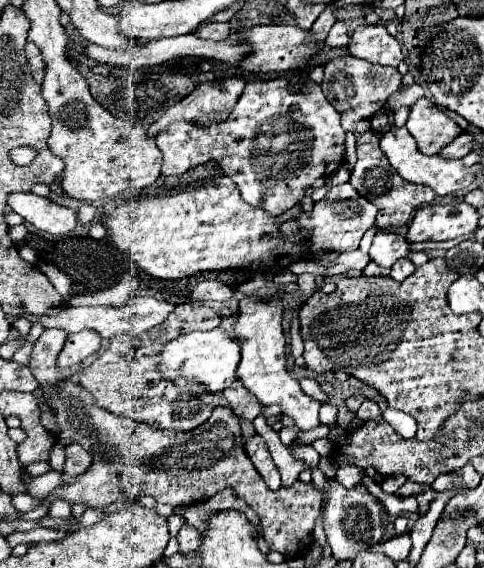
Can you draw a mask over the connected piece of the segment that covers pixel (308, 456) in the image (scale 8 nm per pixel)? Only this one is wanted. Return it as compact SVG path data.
M300 445L298 449L290 449L290 451L292 451L292 455L294 455L296 459L300 459L300 461L304 461L304 463L308 463L308 465L310 465L312 461L318 463L318 459L320 459L318 453L316 453L310 445Z

